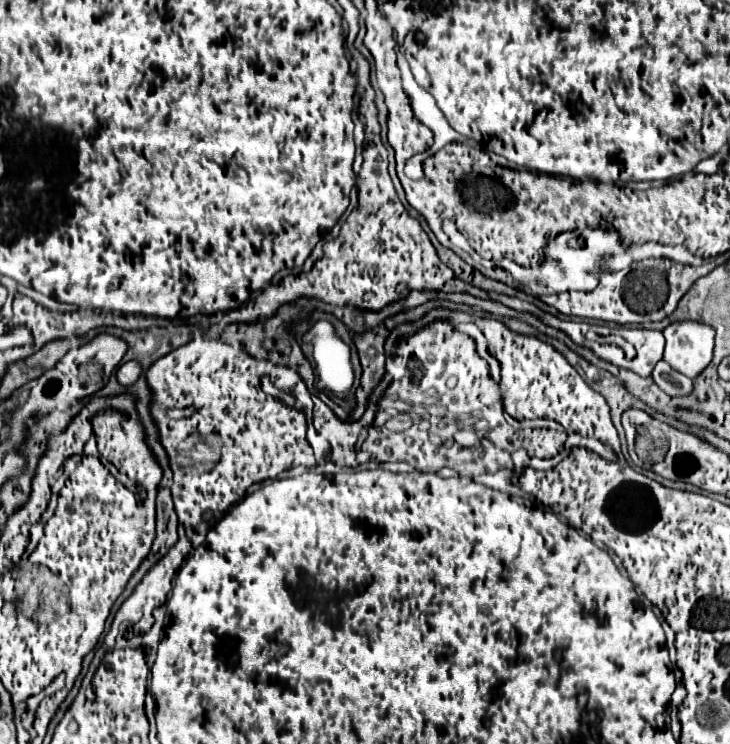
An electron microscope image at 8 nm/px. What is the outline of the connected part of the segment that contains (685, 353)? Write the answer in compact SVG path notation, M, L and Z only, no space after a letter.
M674 322L664 330L664 360L688 378L696 378L712 362L714 328L702 322Z

